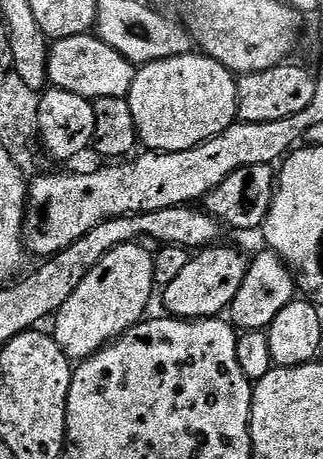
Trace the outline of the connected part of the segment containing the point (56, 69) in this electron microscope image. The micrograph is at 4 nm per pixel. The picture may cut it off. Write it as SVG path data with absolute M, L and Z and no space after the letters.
M81 33L68 39L60 39L50 46L48 59L48 81L55 89L72 91L89 101L99 101L102 97L124 97L129 95L136 66L120 51L108 47L97 35Z

